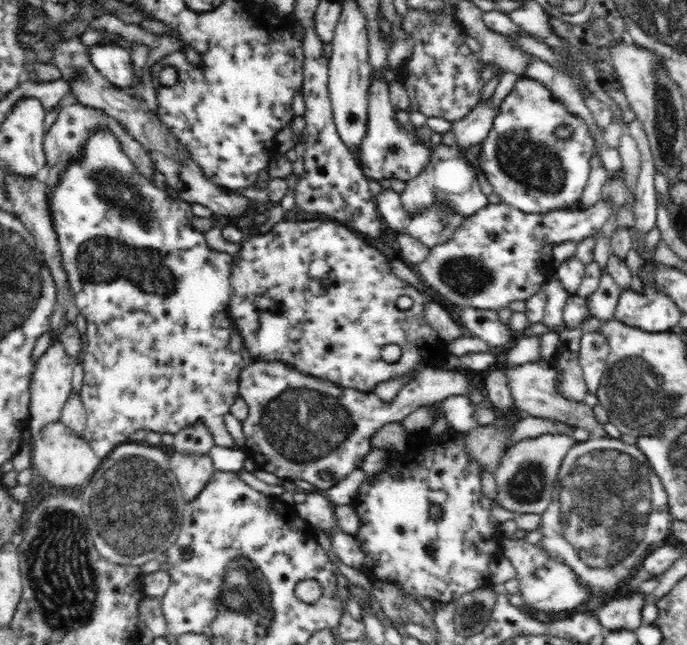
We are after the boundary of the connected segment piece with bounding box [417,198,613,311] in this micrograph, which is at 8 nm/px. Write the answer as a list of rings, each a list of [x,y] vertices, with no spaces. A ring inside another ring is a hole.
[[[602,198],[583,211],[560,209],[546,214],[525,213],[502,202],[489,203],[467,217],[448,242],[433,246],[428,256],[417,264],[417,274],[426,286],[438,292],[449,304],[499,311],[514,300],[528,300],[541,290],[543,282],[538,282],[538,264],[548,262],[554,246],[565,240],[574,240],[578,244],[583,238],[592,237],[612,215],[612,201]]]

